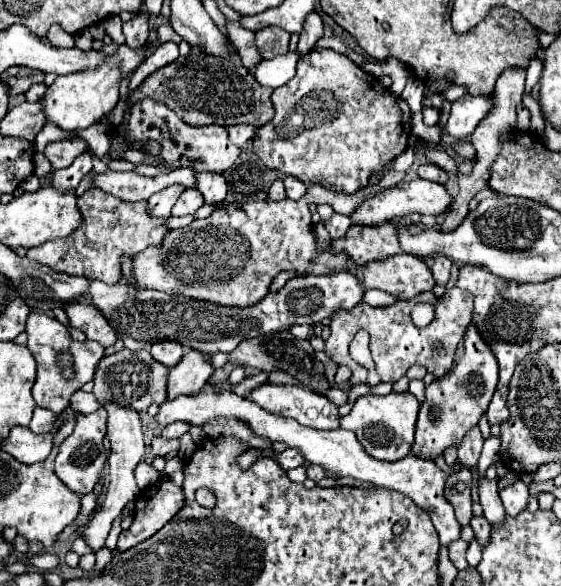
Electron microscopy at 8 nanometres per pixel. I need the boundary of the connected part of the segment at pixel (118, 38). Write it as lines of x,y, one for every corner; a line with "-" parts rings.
109,16
109,18
105,18
103,22
103,28
105,28
105,32
113,38
113,42
117,42
117,44
123,44
125,42
125,38
123,38
123,32
121,32
121,18
119,16

